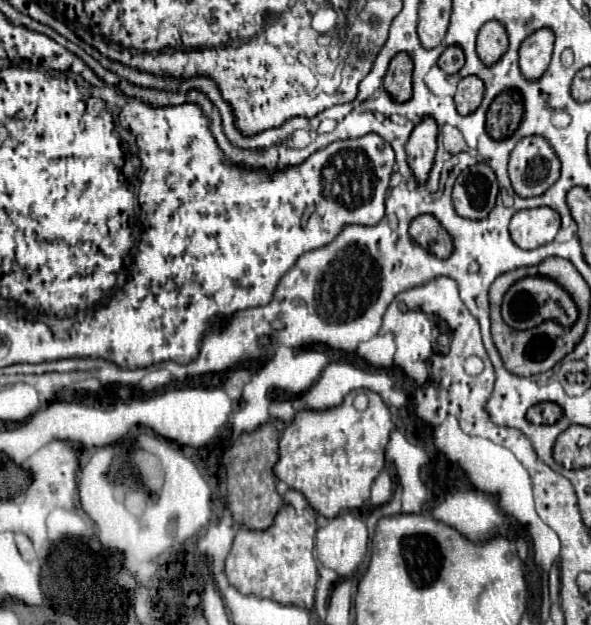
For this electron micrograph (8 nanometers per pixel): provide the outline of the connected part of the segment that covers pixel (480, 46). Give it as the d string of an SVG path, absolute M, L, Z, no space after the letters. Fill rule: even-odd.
M500 21L484 23L478 31L478 41L476 41L478 57L486 65L492 65L504 55L506 49L508 49L508 35L504 25Z

